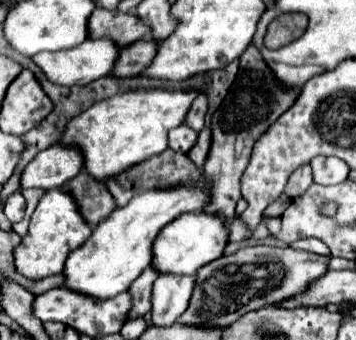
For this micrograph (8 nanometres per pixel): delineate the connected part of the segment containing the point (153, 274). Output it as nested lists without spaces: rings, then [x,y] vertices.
[[[149,265],[139,275],[139,279],[129,287],[129,293],[133,295],[133,309],[129,313],[129,319],[143,317],[151,309],[151,289],[153,289],[153,283],[157,277],[159,277],[159,273],[155,271],[155,267]]]

